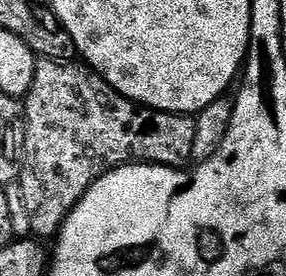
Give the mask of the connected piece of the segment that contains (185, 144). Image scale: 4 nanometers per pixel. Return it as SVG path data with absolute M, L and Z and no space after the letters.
M40 58L32 87L25 96L27 155L25 154L25 166L17 182L29 215L31 235L43 241L54 240L58 236L64 221L81 201L83 194L106 171L123 167L127 163L159 163L163 167L179 169L192 162L193 137L197 133L192 116L158 111L144 107L142 103L132 103L113 90L96 71L76 63L54 63L51 59Z

